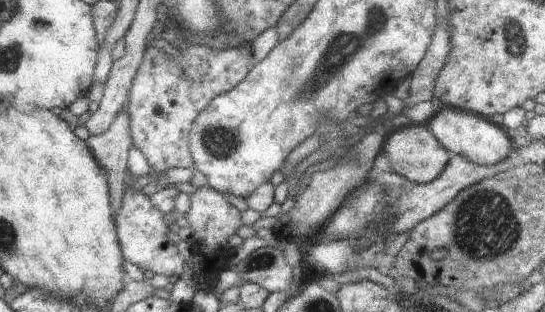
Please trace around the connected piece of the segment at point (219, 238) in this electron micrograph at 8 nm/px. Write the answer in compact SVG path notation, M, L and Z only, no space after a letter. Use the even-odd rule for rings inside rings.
M207 184L199 188L195 193L189 194L191 199L191 207L188 211L186 221L193 230L192 237L192 260L190 268L193 270L193 276L199 275L205 282L207 278L211 278L211 286L215 285L216 276L225 268L229 256L229 246L227 246L227 238L239 228L239 209L233 208L221 193ZM203 264L207 266L203 273L199 270L203 268Z

